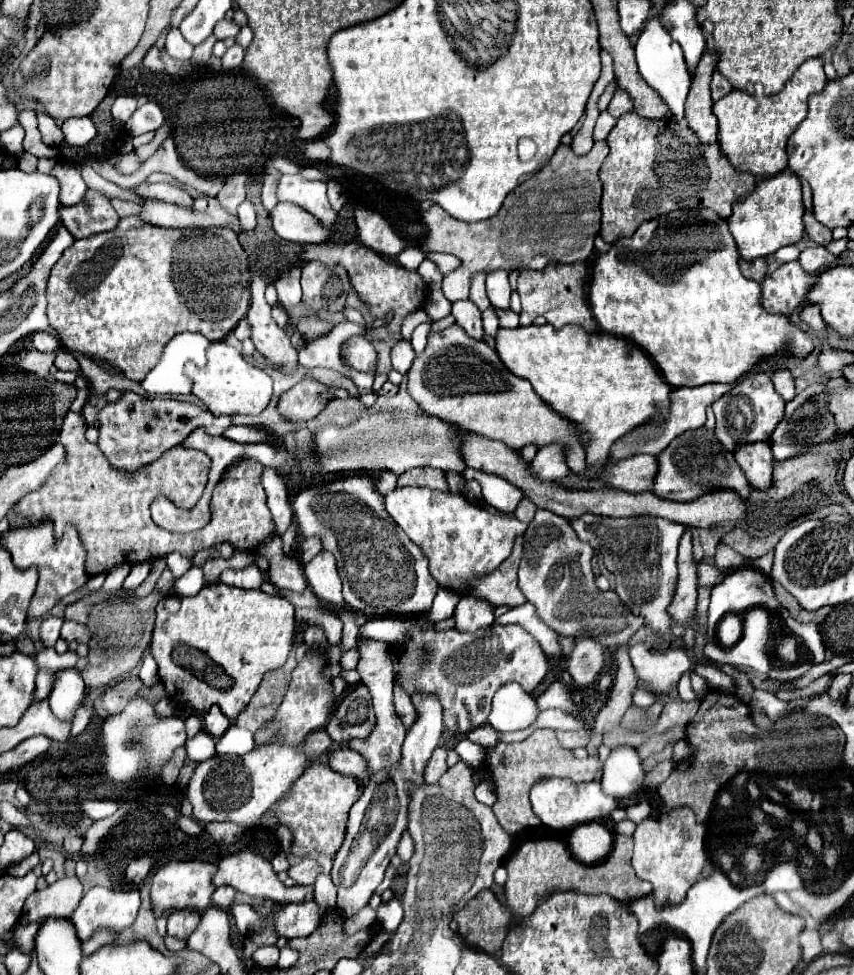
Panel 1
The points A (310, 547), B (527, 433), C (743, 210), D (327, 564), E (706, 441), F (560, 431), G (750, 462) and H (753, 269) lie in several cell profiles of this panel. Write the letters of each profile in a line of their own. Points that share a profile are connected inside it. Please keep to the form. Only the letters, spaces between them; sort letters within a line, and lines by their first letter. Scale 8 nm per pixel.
A
B F
C
D
E
G
H

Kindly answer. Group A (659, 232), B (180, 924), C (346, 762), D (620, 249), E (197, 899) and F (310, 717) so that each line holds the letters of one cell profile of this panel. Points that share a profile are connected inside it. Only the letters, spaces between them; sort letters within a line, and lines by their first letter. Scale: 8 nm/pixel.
A D
B
C
E
F

